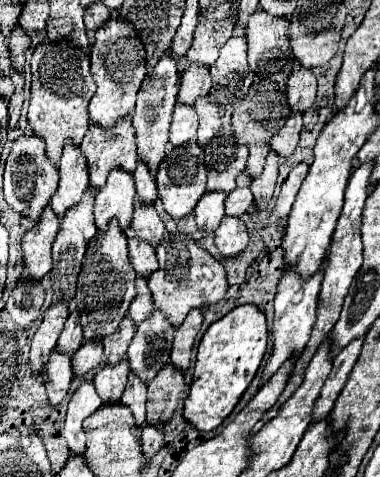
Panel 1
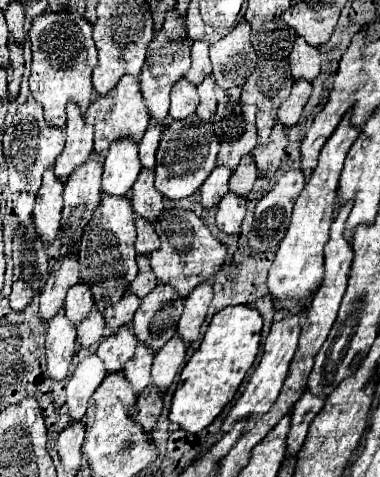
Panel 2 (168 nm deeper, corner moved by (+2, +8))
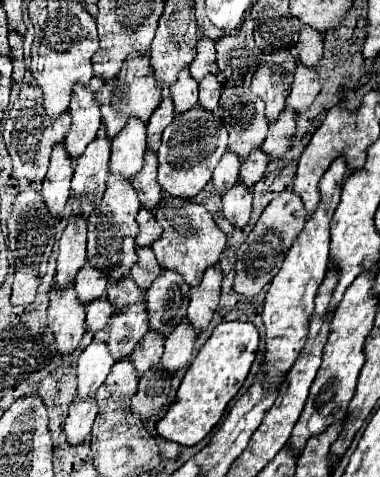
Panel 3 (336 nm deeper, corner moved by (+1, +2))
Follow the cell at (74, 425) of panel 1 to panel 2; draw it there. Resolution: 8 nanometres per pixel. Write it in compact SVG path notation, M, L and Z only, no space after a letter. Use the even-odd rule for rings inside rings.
M96 354L84 358L78 368L74 370L68 386L66 386L66 398L68 398L68 414L74 422L84 418L86 406L90 396L96 392L96 388L106 378L104 364Z

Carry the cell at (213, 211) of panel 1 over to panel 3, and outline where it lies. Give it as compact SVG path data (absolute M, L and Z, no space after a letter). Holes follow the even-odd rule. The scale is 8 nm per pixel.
M227 150L213 172L213 184L219 194L223 194L225 190L229 190L229 186L239 182L239 166L241 166L241 158L235 152Z

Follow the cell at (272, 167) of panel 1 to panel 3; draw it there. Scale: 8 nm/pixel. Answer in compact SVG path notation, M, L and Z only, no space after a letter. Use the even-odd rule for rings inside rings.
M285 108L279 118L269 126L267 138L263 142L263 150L267 156L271 158L279 158L283 156L289 148L291 148L291 140L295 134L295 112L293 108Z

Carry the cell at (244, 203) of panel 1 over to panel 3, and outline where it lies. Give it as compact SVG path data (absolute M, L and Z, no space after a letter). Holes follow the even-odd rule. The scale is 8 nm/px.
M255 148L241 164L241 174L239 174L239 180L245 182L245 186L253 188L265 174L265 168L267 168L267 154L261 150L261 148Z

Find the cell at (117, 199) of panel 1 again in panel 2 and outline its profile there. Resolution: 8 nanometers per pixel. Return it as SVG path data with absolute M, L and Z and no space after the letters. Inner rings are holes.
M118 140L112 144L102 172L102 194L108 196L128 196L132 184L140 174L140 160L132 140Z

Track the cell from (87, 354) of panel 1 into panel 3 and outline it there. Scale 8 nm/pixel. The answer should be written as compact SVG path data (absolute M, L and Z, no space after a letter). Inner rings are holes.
M97 298L87 304L87 330L97 332L103 330L113 316L113 306L107 302L107 298Z

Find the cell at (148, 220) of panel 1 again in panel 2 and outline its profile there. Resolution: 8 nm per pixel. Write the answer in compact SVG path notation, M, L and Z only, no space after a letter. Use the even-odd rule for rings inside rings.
M140 172L138 180L132 186L132 210L136 216L146 218L148 222L156 222L162 212L162 194L154 188L154 172Z

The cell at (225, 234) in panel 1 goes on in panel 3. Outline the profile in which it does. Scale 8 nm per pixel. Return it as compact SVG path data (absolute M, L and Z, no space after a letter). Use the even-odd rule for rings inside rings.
M237 182L233 188L229 188L223 194L223 214L225 214L225 218L231 224L243 228L249 222L251 200L253 200L253 192L245 184Z

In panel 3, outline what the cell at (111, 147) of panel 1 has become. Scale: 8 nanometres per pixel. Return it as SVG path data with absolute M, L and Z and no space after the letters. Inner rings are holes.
M145 52L129 54L129 58L125 58L117 78L107 80L101 86L101 90L97 92L97 100L101 104L101 116L107 126L109 138L113 138L125 126L129 116L139 116L139 118L143 118L143 122L147 122L149 116L153 114L153 110L157 108L157 104L161 102L161 98L163 98L163 94L153 76L153 66L149 62L149 56Z

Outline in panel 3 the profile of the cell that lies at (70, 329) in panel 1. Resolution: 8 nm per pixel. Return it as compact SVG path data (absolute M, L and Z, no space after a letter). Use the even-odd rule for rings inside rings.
M87 260L81 272L75 278L75 292L83 304L89 304L91 300L105 296L107 278Z

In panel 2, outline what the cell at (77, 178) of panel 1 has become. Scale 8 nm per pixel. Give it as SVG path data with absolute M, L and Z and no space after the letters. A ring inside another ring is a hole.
M68 104L68 120L64 132L66 132L66 146L54 166L54 174L62 182L66 182L68 176L90 158L94 136L92 128L84 124L82 112L74 104Z

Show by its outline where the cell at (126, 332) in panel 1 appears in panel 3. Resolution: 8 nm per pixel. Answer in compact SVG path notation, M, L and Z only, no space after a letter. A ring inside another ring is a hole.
M121 278L119 282L113 282L107 286L107 300L113 306L123 306L129 302L137 302L143 298L143 292L139 290L139 286L133 282L133 278Z

